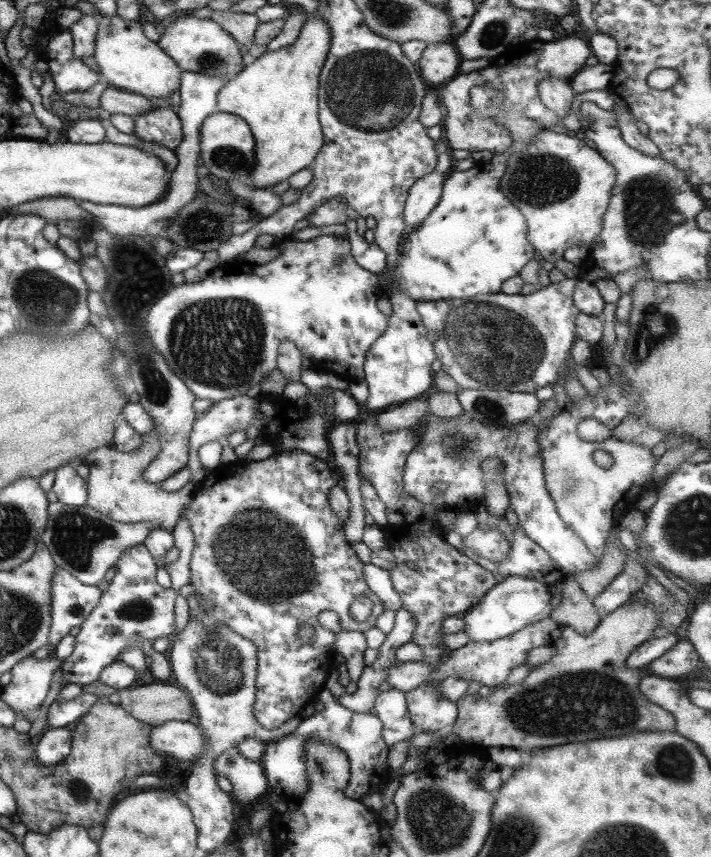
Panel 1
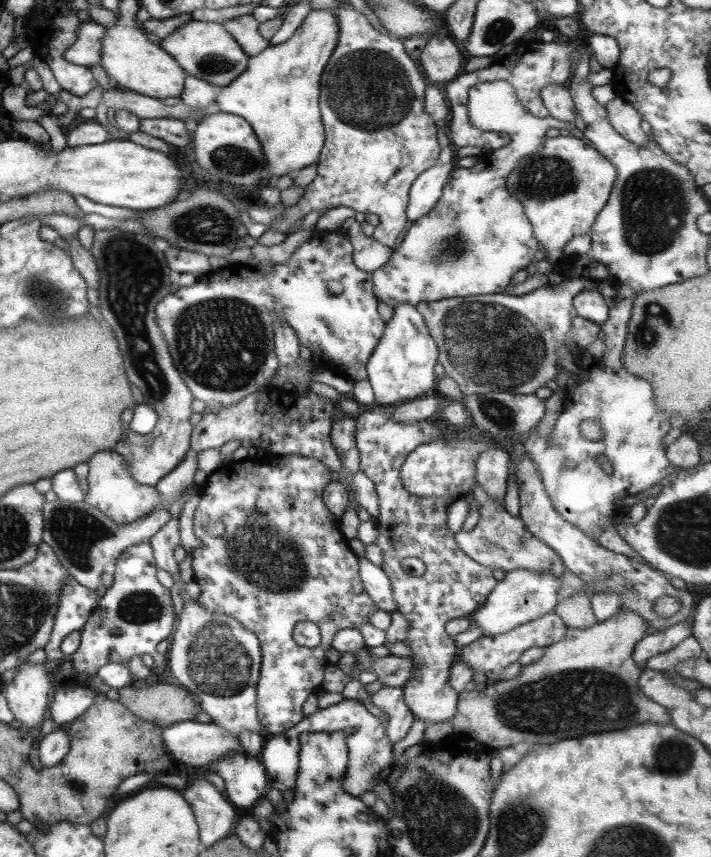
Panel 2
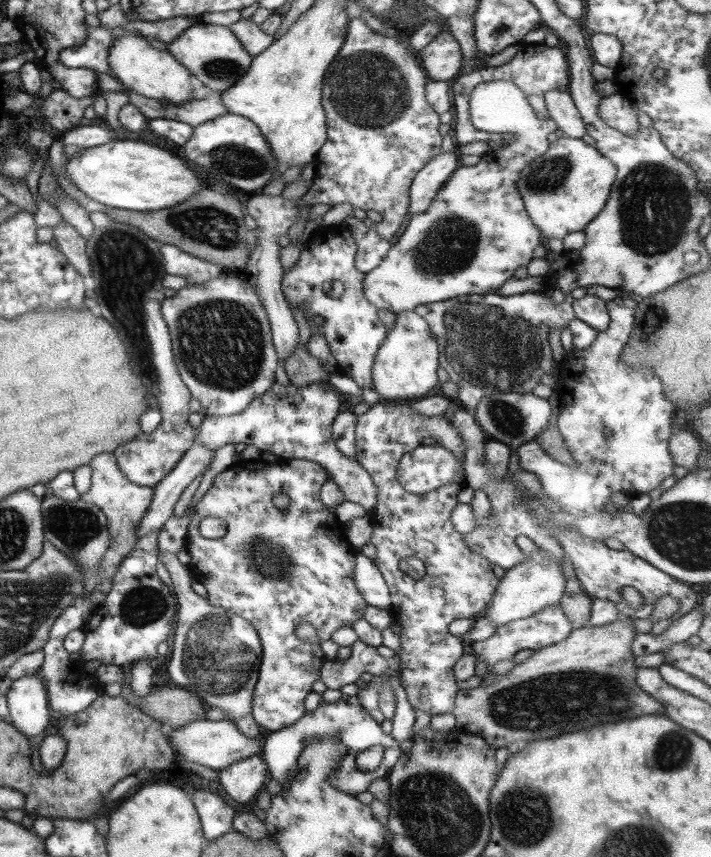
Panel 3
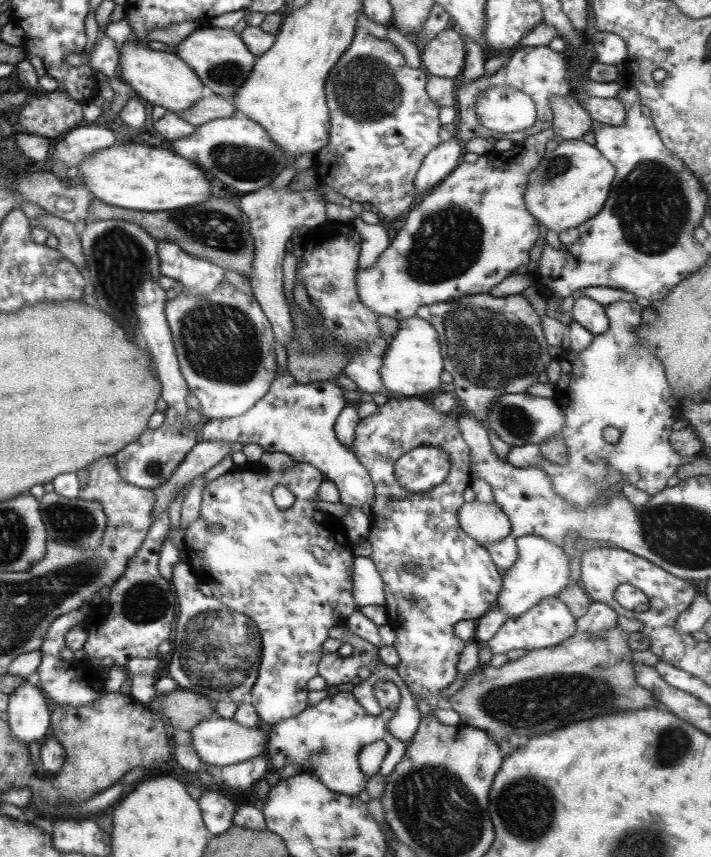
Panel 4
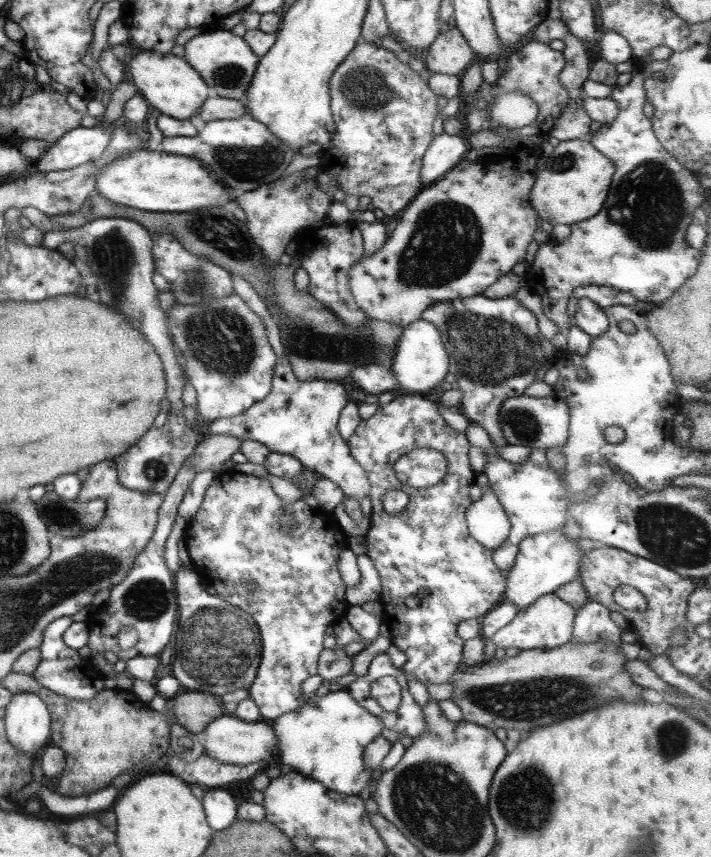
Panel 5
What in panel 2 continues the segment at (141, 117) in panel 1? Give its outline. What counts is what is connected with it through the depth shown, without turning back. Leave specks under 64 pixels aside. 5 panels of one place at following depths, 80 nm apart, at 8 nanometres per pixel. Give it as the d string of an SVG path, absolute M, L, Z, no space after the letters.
M146 118L139 119L139 132L151 134L151 137L162 140L167 145L183 147L189 144L188 128L178 118Z

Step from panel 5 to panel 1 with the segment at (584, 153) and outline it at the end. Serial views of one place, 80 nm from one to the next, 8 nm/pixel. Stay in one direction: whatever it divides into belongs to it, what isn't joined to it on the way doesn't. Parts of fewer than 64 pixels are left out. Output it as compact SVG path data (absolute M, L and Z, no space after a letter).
M541 129L521 152L509 154L505 172L499 182L499 191L523 215L526 224L526 239L533 247L541 262L553 264L562 258L567 248L586 246L591 251L594 240L601 232L605 211L610 198L610 191L615 182L615 171L595 150L588 148L581 136L571 138L557 134L551 129Z

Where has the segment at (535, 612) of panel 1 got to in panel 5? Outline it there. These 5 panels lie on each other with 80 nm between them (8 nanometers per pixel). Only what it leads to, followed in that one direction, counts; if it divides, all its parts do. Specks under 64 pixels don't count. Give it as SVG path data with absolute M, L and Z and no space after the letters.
M550 530L522 538L513 566L506 576L502 601L515 605L517 611L521 611L540 596L554 593L560 586L578 580L579 567L576 564L582 558L579 557L579 552L575 540L567 541L561 530Z

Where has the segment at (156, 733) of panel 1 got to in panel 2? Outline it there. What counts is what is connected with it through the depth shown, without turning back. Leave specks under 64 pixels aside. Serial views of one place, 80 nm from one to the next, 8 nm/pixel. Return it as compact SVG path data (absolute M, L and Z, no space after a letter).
M184 720L170 724L162 729L160 738L170 757L189 766L205 766L205 764L214 763L219 757L231 753L243 753L243 749L241 749L241 745L235 736L224 732L220 726L210 722L201 723L195 720Z

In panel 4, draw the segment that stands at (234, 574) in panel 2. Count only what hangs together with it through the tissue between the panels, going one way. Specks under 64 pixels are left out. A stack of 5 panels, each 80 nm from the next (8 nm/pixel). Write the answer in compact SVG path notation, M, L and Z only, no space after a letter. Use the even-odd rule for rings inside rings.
M294 462L292 467L280 471L253 468L247 463L231 468L203 487L199 518L187 527L183 537L182 551L196 579L207 584L212 597L229 611L252 621L260 635L261 658L249 703L265 729L296 716L308 706L305 684L317 676L322 644L329 629L345 625L347 617L359 608L353 600L350 577L354 554L344 527L321 517L321 511L313 503L319 499L317 489L323 481L322 472L307 463ZM281 484L294 496L293 504L285 511L275 507L271 498L272 488ZM207 523L221 524L221 533L209 534L205 529Z

